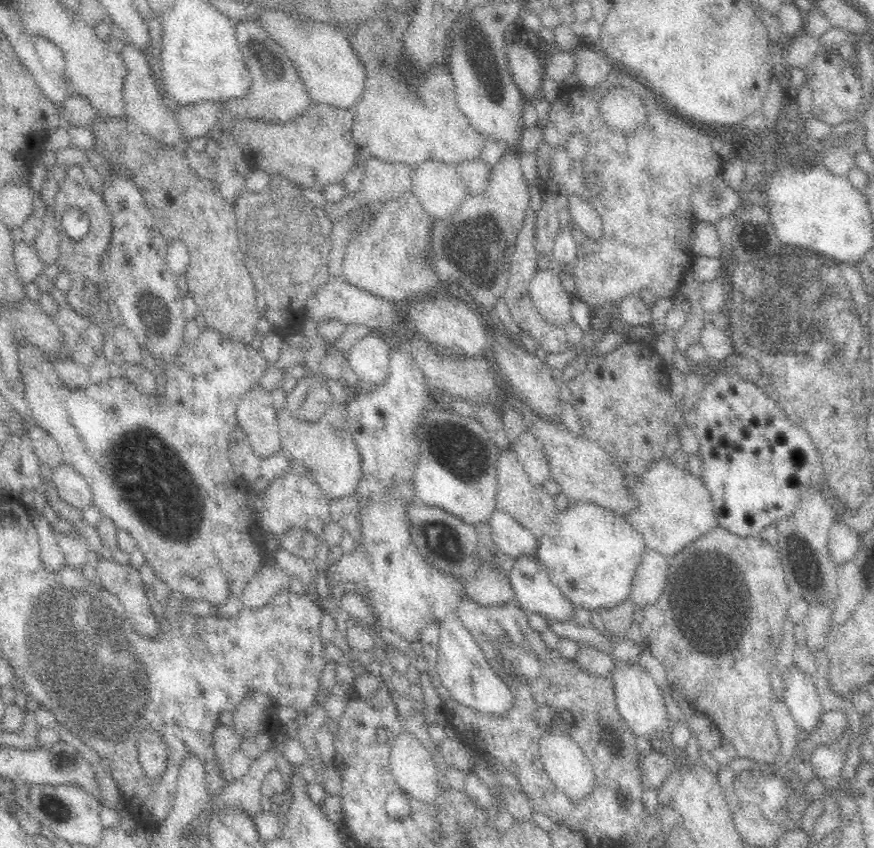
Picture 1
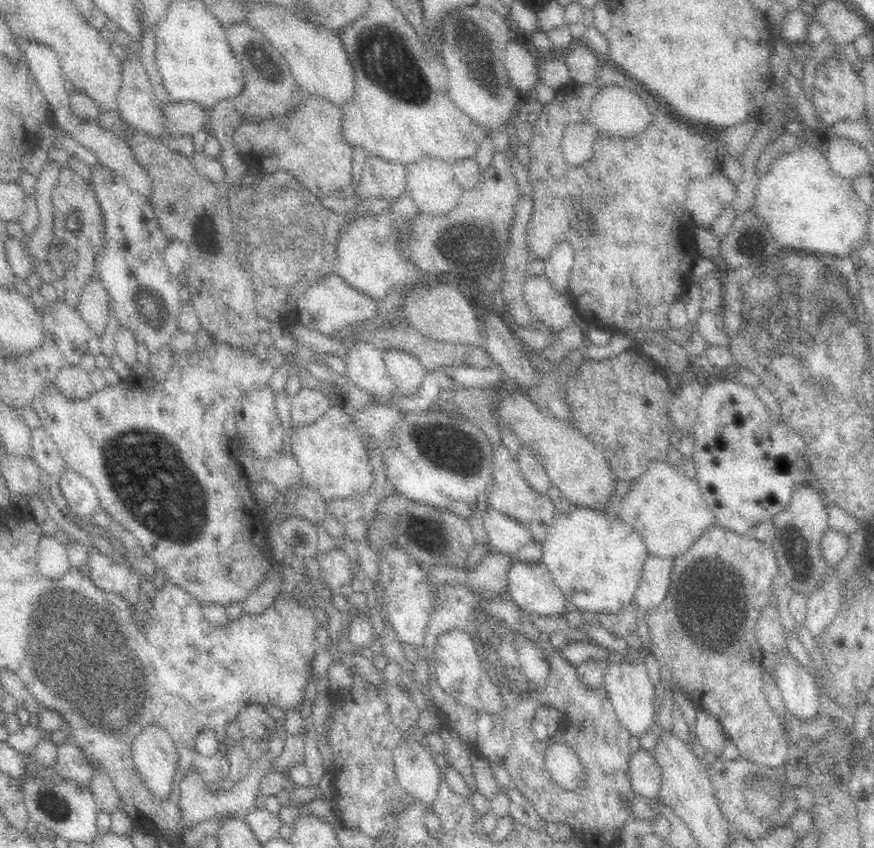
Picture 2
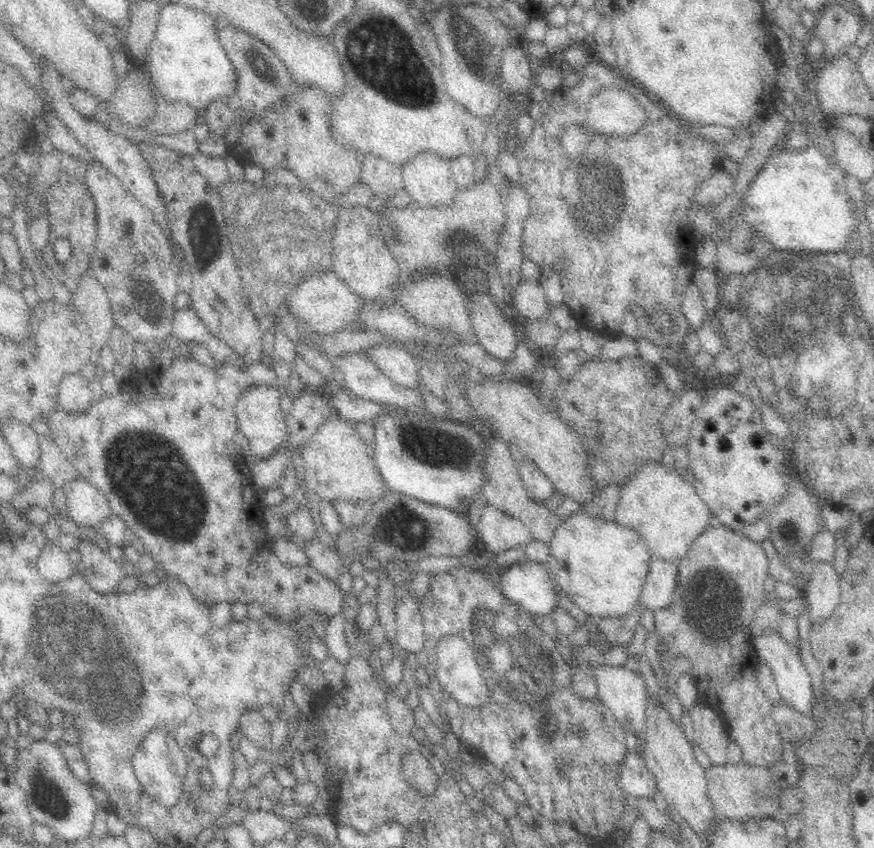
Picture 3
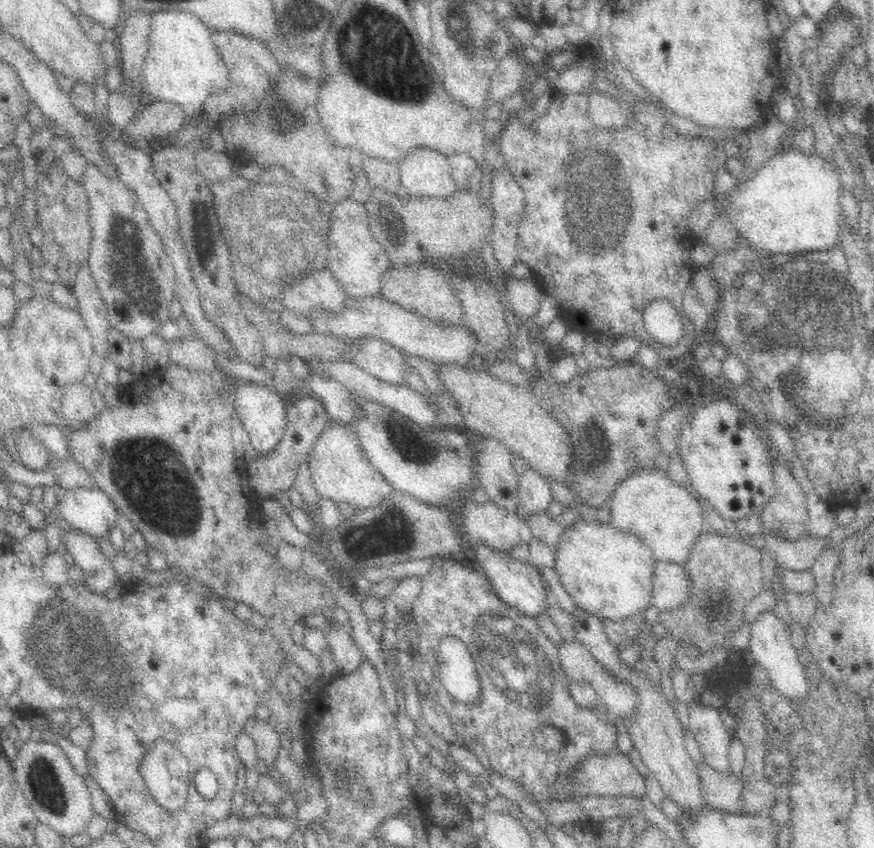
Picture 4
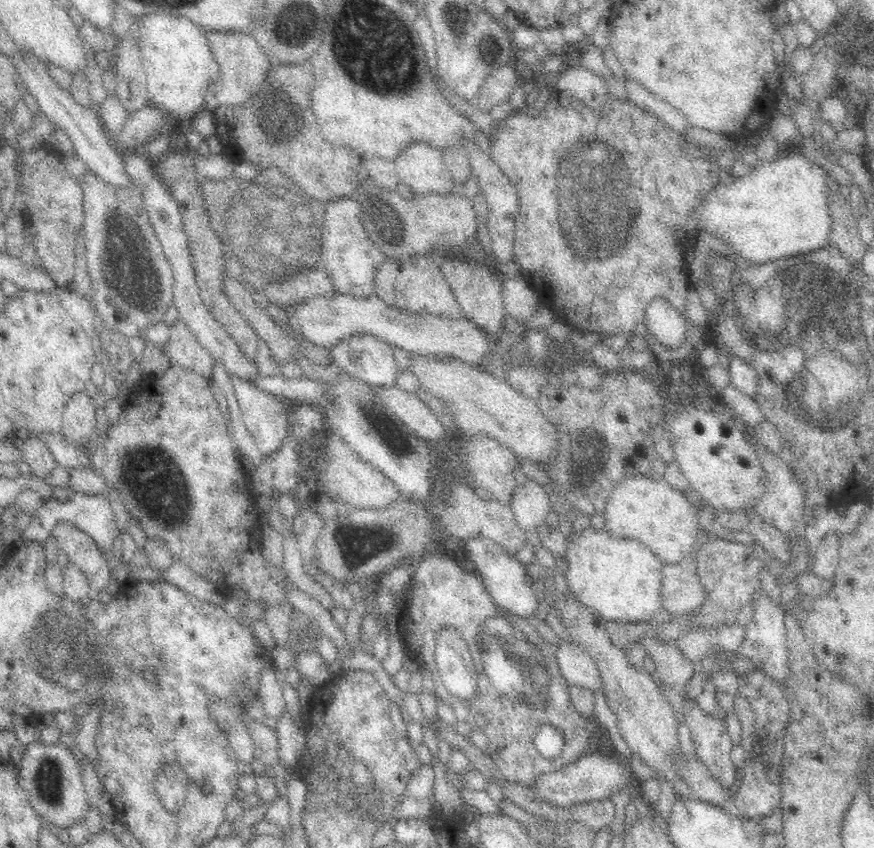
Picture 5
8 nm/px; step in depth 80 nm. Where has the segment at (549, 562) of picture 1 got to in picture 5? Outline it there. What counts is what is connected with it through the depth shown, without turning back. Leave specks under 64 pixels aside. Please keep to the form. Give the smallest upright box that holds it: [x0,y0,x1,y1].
[567,526,666,624]

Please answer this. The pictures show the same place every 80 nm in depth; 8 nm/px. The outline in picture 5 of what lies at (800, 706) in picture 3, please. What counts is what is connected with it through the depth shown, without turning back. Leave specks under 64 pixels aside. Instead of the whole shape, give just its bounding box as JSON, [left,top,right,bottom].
[734,587,790,687]

